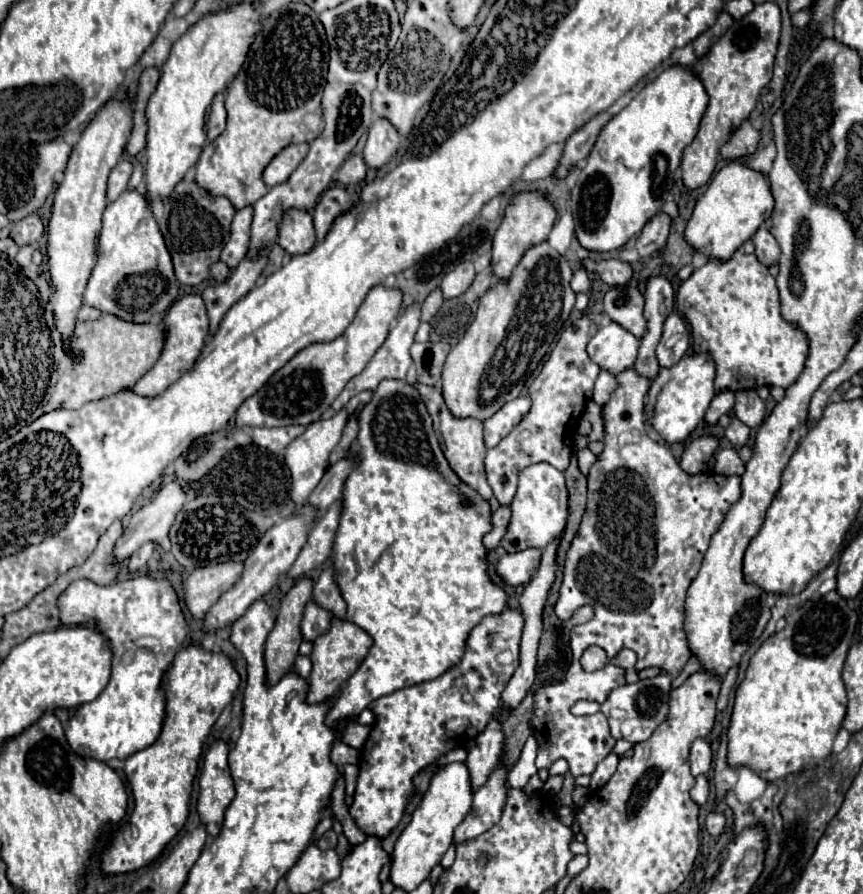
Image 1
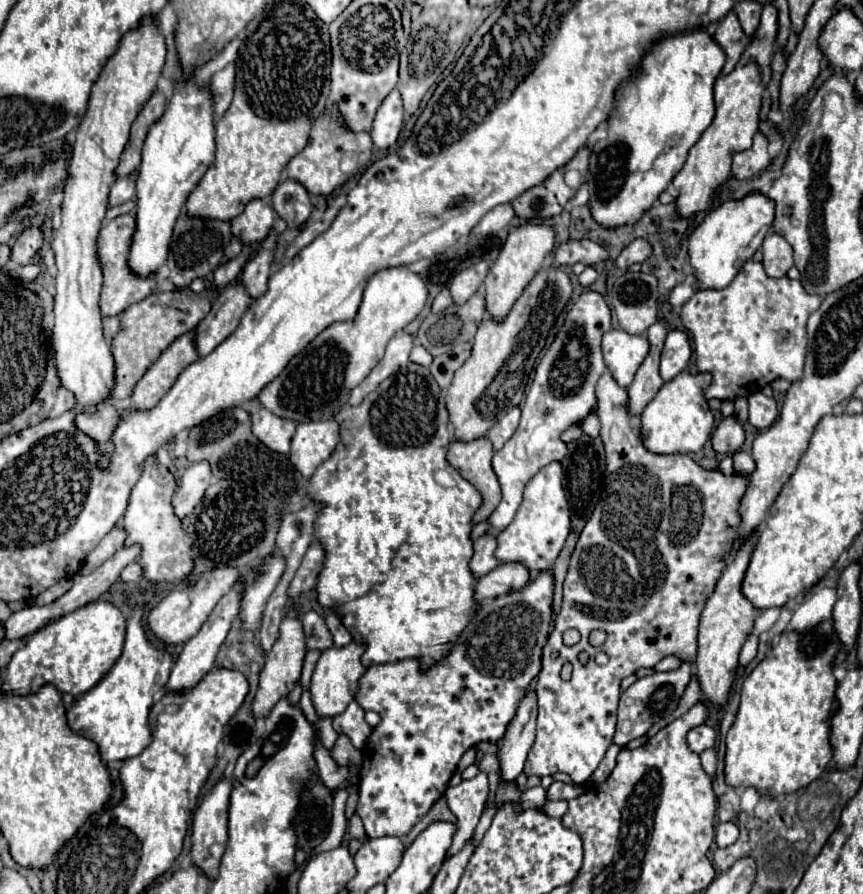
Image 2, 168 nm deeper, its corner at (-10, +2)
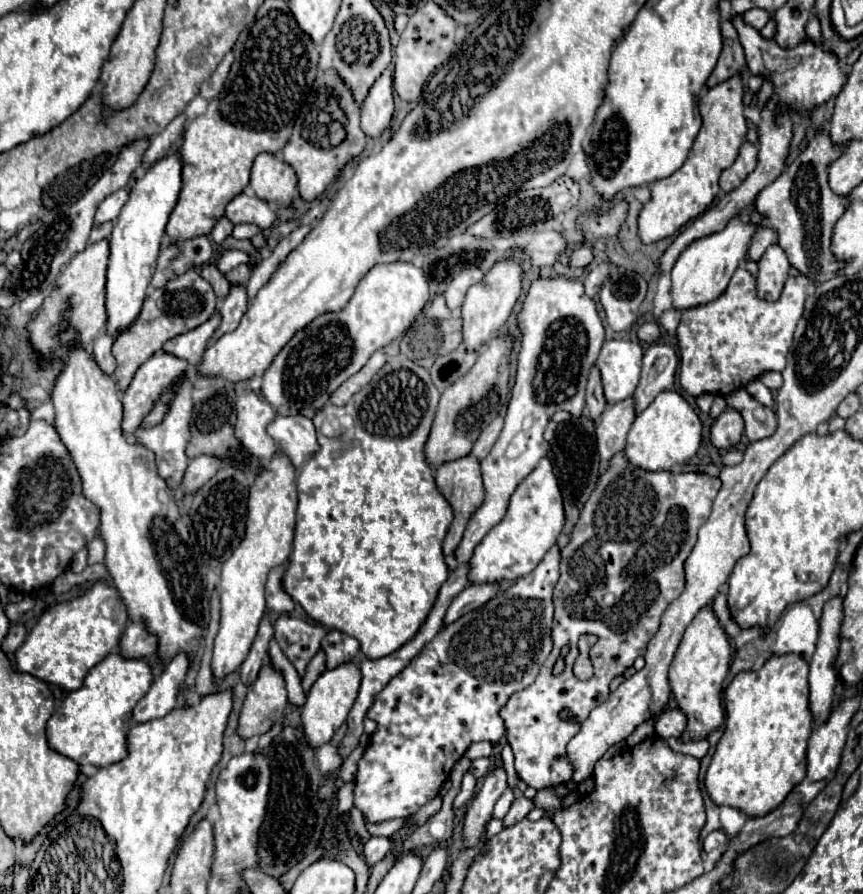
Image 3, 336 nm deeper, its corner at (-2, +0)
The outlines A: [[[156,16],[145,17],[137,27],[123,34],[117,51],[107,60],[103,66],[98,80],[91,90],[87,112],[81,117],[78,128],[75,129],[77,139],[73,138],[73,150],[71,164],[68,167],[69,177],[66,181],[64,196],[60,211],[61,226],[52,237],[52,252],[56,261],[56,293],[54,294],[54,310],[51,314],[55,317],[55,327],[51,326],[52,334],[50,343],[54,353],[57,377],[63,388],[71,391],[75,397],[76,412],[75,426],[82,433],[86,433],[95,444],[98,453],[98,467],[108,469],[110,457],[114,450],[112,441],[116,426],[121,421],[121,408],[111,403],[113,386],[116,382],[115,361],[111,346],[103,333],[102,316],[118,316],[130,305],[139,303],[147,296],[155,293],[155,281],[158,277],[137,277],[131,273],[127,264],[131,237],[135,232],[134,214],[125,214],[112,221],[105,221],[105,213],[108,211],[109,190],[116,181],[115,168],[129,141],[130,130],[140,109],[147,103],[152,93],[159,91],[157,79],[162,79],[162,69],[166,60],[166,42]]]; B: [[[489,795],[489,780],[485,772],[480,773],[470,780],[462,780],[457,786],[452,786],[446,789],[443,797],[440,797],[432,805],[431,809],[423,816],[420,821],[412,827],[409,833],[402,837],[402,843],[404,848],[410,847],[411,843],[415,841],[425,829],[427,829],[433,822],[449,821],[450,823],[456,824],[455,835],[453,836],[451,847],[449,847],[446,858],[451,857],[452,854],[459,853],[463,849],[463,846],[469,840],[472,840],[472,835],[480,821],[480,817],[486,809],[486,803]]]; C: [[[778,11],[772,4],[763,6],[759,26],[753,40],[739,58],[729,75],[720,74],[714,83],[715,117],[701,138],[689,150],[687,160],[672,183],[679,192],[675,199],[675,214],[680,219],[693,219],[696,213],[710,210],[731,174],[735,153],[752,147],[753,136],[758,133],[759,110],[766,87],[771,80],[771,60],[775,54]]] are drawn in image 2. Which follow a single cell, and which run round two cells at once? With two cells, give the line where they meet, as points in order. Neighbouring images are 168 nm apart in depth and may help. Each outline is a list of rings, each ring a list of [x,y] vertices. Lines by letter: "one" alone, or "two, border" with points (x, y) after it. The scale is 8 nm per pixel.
A: two, border (105, 221), (98, 231), (96, 240), (96, 253), (102, 274), (98, 307), (102, 315)
B: two, border (444, 795), (446, 804), (455, 817), (456, 823)
C: one

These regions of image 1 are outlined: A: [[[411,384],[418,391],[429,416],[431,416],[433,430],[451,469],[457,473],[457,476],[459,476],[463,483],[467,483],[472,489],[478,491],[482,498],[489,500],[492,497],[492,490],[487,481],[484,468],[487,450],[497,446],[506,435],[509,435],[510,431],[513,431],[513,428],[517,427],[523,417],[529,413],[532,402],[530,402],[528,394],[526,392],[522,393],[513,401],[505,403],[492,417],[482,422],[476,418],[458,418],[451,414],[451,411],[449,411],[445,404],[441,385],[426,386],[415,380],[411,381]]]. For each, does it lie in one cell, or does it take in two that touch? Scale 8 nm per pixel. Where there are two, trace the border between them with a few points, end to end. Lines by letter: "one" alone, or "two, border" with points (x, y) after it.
A: two, border (484, 422), (483, 442), (487, 449)

